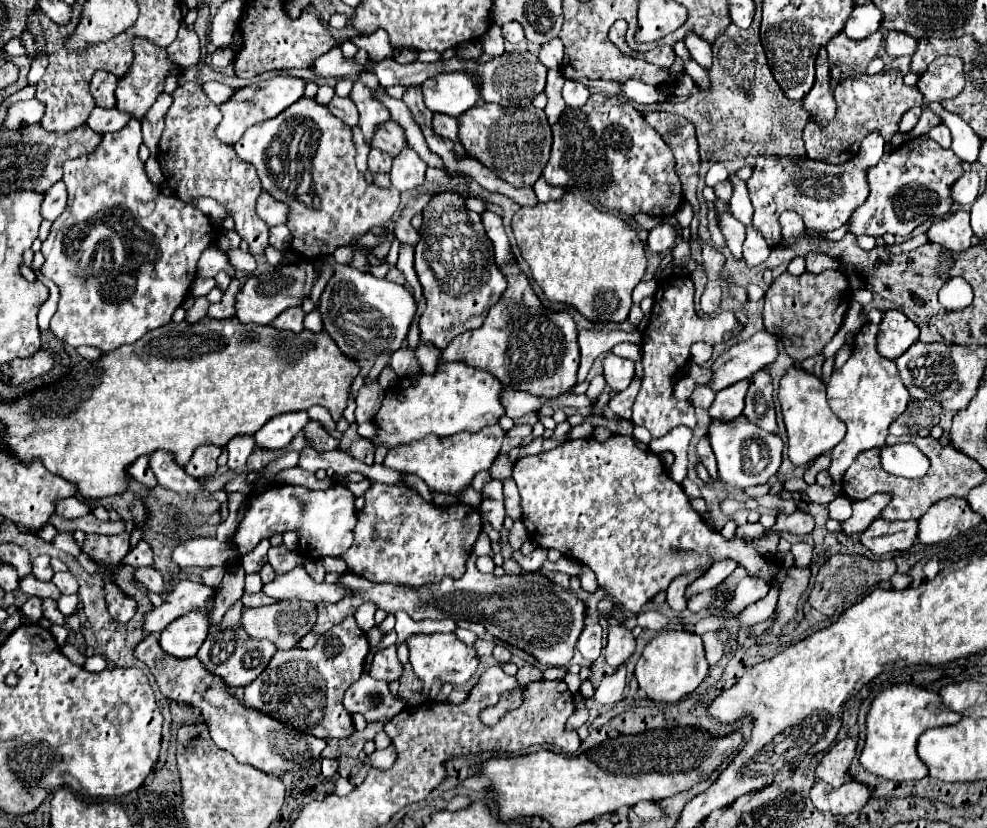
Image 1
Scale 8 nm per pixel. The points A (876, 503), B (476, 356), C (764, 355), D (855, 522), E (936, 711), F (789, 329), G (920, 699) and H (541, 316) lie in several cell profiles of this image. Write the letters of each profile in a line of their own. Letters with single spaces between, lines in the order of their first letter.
A D
B H
C
E G
F

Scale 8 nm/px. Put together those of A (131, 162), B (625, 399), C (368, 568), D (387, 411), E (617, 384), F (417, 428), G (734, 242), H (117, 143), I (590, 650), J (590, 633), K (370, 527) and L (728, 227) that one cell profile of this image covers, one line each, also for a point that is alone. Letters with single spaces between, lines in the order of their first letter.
A H
B
C K
D F
E
G L
I J

